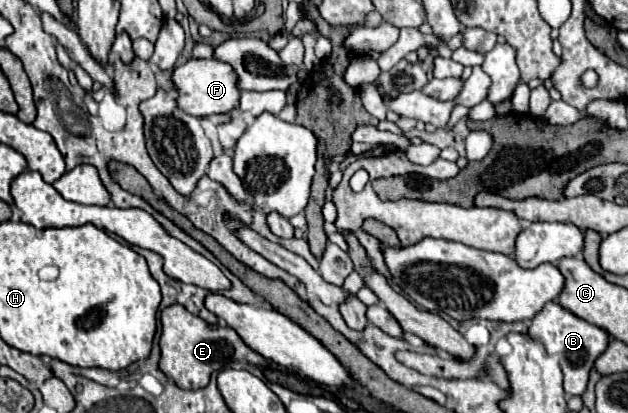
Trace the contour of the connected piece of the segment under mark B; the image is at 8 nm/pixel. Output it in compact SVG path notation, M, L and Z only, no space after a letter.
M547 302L545 304L545 308L531 320L529 336L541 340L545 350L557 358L557 362L563 370L563 376L565 376L565 380L563 380L565 392L577 394L577 396L581 396L587 390L589 372L593 370L595 360L605 352L605 348L611 342L611 336L607 330L581 320L579 316L565 310L559 302Z

